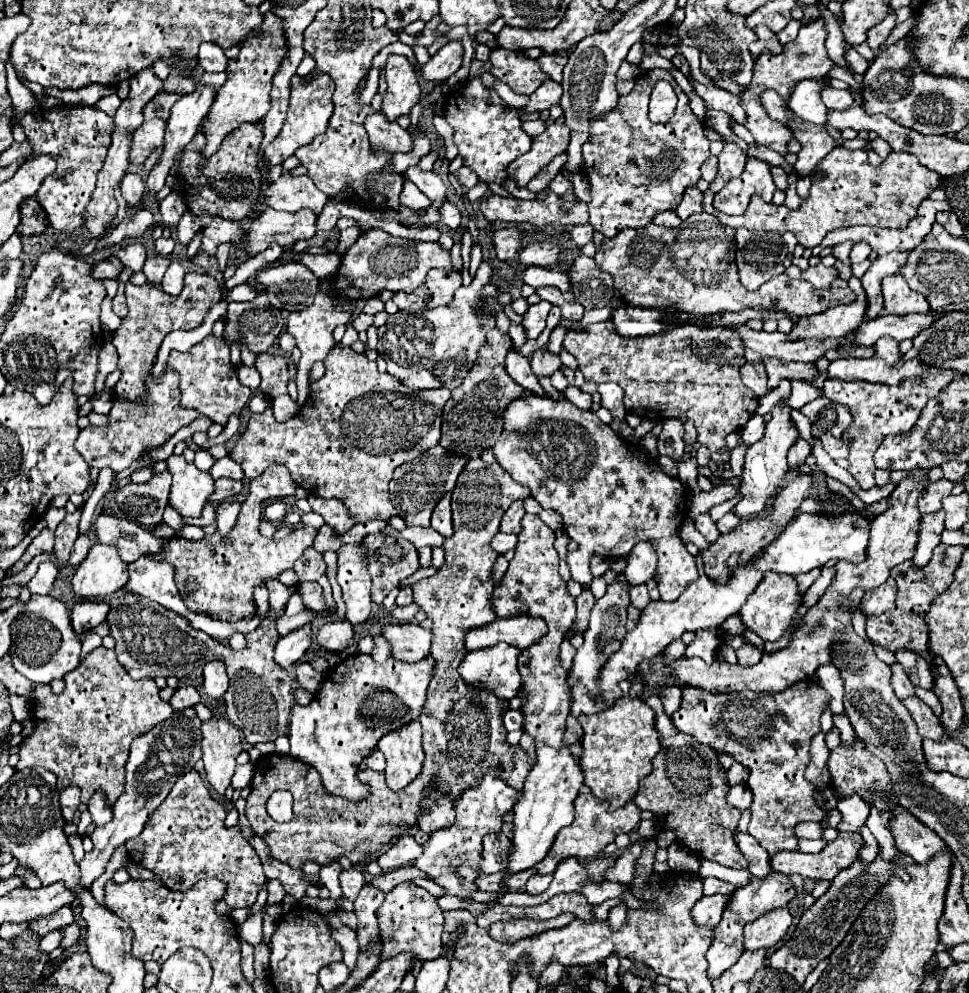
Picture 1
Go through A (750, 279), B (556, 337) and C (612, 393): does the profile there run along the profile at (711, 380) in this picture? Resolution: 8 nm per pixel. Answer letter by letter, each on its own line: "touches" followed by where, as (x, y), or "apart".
A: apart
B: touches (568, 331)
C: touches (621, 388)

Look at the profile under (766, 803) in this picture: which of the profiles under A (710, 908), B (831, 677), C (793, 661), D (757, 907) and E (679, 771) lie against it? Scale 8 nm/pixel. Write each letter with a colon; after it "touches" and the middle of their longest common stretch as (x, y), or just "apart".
A: apart
B: touches (823, 689)
C: touches (745, 689)
D: apart
E: touches (705, 744)

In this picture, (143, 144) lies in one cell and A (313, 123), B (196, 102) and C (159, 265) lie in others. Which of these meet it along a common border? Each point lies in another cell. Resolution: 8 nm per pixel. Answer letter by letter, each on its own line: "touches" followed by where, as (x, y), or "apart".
A: apart
B: touches (164, 131)
C: apart

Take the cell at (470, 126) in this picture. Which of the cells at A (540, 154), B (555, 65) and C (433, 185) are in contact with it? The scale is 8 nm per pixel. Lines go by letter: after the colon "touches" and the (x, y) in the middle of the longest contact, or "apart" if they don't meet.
A: touches (515, 159)
B: touches (555, 79)
C: apart

